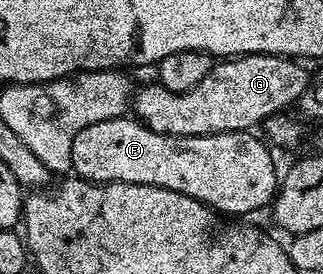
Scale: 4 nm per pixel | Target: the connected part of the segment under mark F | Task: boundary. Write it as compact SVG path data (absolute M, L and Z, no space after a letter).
M116 117L78 132L74 137L71 169L87 182L161 186L196 198L221 215L252 214L267 202L269 205L278 189L278 170L276 174L273 151L254 135L235 130L178 138L174 134L154 132L135 117Z

